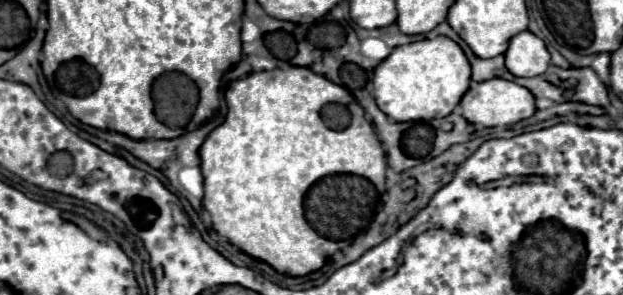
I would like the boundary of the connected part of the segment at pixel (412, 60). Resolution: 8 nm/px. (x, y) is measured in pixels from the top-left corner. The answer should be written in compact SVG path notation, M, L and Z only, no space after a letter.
M439 35L435 39L421 39L409 45L395 47L391 55L383 59L375 69L373 95L377 107L393 121L429 121L435 117L447 117L469 89L469 81L471 81L471 65L463 49L453 39Z

